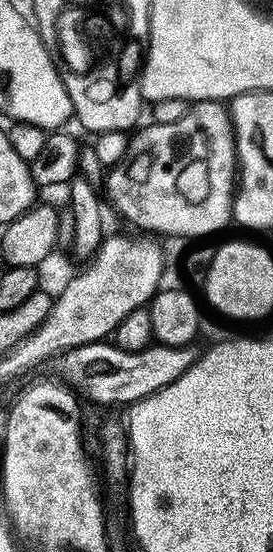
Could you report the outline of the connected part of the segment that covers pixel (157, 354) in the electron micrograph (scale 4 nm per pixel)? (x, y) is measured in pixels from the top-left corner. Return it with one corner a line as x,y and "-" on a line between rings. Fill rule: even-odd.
98,341
65,353
64,380
69,387
78,388
84,397
96,404
126,408
165,391
194,368
200,359
200,352
195,348
192,344
178,348
158,344
138,353
120,351
111,343

